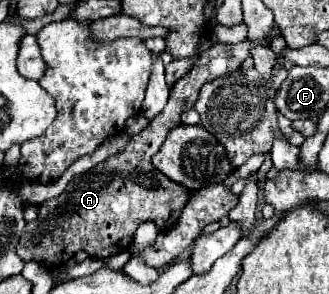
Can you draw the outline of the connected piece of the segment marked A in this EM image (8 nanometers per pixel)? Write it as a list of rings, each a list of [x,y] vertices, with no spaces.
[[[274,26],[264,40],[246,38],[238,44],[214,44],[210,50],[202,52],[196,66],[172,86],[166,108],[150,122],[146,132],[132,136],[122,152],[106,158],[92,170],[74,176],[58,198],[40,204],[40,224],[26,224],[26,230],[18,242],[18,256],[22,256],[24,262],[36,260],[46,266],[62,266],[78,250],[86,250],[92,258],[104,260],[112,254],[118,254],[120,250],[128,250],[130,236],[134,236],[134,230],[142,222],[154,222],[162,232],[170,230],[170,226],[178,222],[184,206],[188,204],[190,192],[184,186],[156,172],[150,162],[152,154],[160,150],[168,132],[182,124],[182,112],[186,108],[194,108],[198,92],[206,82],[212,82],[216,78],[222,78],[224,74],[238,70],[242,62],[250,56],[250,50],[254,46],[262,46],[262,42],[270,44],[278,36],[282,36],[280,28]]]

